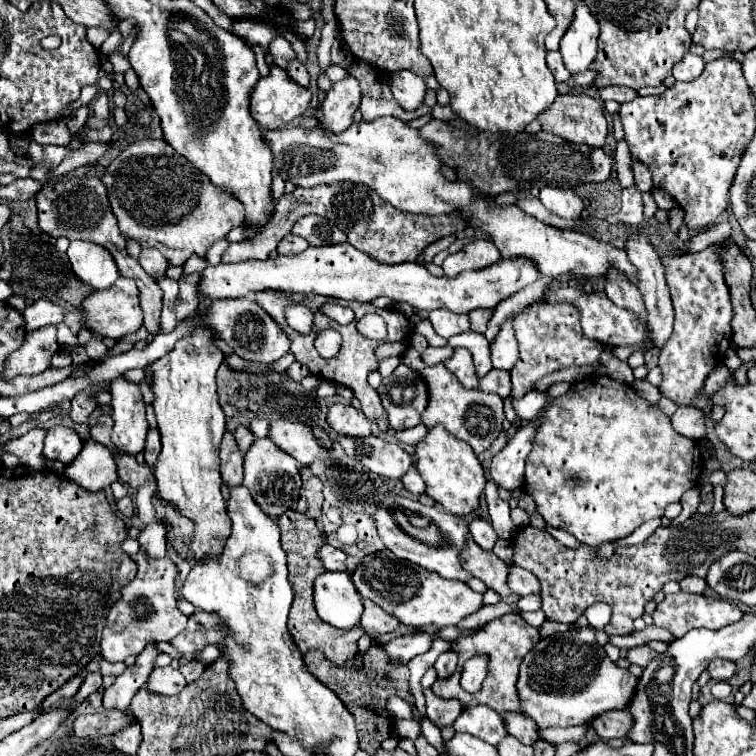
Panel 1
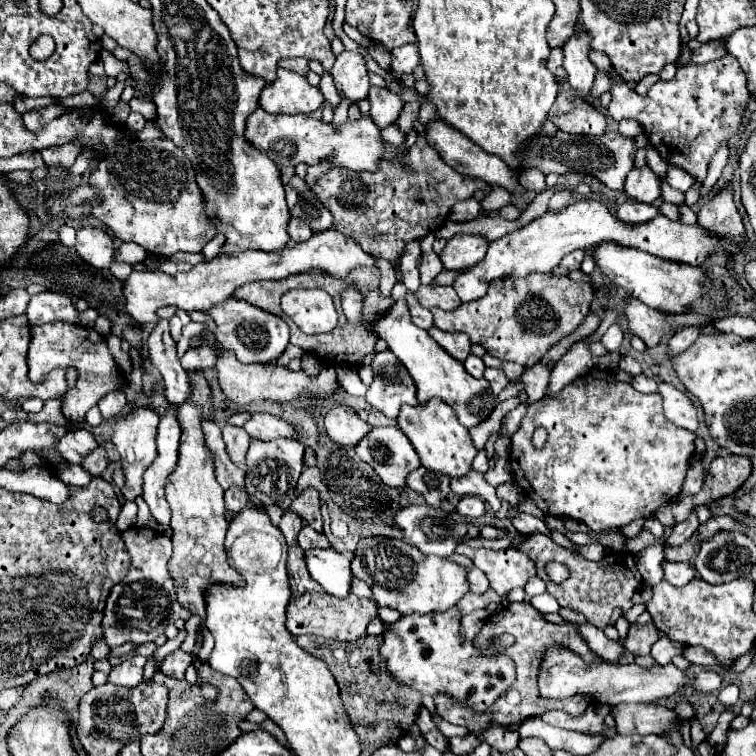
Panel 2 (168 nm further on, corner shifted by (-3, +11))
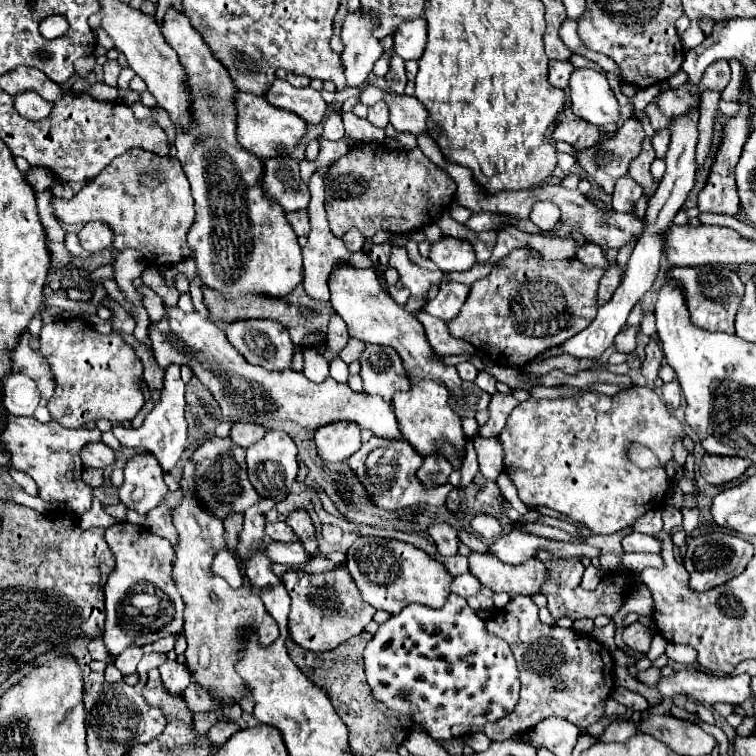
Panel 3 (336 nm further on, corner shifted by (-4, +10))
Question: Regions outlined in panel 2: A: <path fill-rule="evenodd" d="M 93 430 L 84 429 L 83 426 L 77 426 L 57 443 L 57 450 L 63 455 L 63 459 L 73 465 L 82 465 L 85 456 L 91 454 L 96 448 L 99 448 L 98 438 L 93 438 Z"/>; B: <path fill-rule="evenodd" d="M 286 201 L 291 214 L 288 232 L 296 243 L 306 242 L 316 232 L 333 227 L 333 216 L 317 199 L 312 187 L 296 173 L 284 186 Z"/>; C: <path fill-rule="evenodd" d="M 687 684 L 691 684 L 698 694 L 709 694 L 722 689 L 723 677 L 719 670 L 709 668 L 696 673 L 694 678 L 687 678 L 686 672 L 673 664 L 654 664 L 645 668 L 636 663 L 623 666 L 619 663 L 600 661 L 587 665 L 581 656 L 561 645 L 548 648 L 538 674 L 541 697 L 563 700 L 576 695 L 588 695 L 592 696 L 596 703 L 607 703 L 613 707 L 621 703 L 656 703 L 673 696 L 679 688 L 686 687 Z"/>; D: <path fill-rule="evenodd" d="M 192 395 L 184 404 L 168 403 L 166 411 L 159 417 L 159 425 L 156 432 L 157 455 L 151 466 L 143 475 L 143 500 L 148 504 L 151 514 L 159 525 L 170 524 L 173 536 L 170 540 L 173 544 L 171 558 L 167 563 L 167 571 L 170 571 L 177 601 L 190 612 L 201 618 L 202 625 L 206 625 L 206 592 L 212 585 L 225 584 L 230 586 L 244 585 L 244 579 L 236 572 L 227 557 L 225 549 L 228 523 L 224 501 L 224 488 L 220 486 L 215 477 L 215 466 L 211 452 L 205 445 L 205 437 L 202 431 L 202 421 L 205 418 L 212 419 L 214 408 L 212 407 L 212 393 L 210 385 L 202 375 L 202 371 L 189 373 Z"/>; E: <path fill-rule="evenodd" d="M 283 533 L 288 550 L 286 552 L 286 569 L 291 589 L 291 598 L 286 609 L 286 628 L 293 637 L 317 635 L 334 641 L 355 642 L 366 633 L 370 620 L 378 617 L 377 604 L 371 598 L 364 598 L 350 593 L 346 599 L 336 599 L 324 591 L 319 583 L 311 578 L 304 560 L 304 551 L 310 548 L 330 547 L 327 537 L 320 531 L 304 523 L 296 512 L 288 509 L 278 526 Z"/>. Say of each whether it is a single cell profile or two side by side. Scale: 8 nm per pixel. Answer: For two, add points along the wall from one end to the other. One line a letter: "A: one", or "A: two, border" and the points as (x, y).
A: one
B: two, border (291, 217), (301, 218), (314, 232)
C: one
D: two, border (178, 405), (176, 418), (181, 433), (177, 460), (164, 488), (170, 523)
E: two, border (305, 524), (296, 536), (298, 545), (304, 550)

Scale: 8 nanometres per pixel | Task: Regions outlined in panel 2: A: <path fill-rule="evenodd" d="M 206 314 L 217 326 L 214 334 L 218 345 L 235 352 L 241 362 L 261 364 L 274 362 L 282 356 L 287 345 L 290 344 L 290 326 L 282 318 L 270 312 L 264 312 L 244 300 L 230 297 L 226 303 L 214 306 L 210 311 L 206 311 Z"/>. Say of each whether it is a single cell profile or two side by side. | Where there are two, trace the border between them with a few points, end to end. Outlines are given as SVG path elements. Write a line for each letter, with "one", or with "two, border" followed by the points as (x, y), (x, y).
A: one

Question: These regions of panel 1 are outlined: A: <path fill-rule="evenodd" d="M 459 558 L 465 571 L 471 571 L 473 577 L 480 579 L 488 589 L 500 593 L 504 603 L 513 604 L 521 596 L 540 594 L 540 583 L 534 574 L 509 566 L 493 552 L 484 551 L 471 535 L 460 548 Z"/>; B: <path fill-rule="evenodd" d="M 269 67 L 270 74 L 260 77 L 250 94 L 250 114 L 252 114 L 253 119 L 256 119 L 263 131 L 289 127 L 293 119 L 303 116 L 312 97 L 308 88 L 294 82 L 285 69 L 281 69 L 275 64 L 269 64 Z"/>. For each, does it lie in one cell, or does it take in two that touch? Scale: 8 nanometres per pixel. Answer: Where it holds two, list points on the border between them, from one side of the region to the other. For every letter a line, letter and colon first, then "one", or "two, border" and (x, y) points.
A: two, border (509, 566), (506, 576), (507, 586), (520, 596)
B: one

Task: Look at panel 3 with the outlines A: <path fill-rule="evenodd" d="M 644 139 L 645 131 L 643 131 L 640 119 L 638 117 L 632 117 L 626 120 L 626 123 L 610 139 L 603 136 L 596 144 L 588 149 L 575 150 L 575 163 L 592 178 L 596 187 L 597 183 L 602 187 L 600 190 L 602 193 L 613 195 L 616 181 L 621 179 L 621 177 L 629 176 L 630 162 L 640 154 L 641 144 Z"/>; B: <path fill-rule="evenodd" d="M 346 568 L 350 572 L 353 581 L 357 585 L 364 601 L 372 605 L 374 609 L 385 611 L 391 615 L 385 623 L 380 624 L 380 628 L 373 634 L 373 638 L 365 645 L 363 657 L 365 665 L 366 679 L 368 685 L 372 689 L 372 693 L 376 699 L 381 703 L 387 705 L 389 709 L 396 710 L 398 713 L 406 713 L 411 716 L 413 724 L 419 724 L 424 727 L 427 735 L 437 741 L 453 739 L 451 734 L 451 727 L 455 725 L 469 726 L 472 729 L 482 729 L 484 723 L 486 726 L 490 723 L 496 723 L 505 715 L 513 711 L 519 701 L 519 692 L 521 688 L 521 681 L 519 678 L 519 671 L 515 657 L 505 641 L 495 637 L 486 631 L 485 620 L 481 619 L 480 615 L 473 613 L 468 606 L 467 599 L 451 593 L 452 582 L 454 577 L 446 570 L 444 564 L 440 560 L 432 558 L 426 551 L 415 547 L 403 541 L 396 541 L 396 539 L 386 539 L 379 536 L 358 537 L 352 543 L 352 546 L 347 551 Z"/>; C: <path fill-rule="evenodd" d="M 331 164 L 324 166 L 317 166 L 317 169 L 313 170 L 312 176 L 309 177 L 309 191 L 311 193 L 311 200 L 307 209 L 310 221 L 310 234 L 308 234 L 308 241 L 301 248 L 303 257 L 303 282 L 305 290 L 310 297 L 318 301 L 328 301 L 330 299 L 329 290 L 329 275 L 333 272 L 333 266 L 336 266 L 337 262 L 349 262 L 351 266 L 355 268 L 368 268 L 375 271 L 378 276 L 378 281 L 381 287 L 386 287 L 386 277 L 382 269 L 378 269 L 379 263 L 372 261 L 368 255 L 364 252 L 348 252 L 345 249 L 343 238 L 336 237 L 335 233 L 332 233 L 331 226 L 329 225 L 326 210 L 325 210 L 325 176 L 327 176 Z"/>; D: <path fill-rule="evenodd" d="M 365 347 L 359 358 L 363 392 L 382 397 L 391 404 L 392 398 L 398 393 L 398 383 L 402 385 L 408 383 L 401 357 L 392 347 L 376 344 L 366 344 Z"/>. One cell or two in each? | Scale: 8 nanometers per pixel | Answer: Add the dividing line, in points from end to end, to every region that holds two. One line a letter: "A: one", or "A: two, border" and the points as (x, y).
A: one
B: two, border (451, 593), (439, 608), (432, 608), (419, 603), (409, 603), (398, 613), (391, 616)
C: one
D: one

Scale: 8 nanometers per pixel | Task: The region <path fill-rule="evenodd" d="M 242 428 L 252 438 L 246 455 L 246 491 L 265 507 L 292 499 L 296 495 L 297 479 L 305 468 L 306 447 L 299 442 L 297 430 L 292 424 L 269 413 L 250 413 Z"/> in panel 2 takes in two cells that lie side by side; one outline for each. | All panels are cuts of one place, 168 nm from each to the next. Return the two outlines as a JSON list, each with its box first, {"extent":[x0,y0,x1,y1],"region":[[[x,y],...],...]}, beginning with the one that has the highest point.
[{"extent":[242,413,298,441],"region":[[[250,413],[242,428],[252,439],[262,441],[277,438],[298,439],[297,430],[292,424],[269,413]]]},{"extent":[246,438,304,506],"region":[[[277,438],[268,441],[251,439],[246,455],[246,491],[264,506],[283,504],[296,495],[297,479],[304,467],[304,450],[298,439]]]}]

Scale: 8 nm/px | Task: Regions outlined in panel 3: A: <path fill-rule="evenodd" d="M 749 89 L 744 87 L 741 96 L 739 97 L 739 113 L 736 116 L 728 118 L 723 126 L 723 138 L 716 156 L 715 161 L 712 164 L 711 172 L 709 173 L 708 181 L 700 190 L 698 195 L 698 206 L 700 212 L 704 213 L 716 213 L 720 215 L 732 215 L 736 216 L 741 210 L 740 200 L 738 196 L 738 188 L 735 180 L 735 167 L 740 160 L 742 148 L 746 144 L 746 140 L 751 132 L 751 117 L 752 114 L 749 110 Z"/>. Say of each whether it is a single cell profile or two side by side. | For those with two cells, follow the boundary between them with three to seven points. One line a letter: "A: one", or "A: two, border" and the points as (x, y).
A: one

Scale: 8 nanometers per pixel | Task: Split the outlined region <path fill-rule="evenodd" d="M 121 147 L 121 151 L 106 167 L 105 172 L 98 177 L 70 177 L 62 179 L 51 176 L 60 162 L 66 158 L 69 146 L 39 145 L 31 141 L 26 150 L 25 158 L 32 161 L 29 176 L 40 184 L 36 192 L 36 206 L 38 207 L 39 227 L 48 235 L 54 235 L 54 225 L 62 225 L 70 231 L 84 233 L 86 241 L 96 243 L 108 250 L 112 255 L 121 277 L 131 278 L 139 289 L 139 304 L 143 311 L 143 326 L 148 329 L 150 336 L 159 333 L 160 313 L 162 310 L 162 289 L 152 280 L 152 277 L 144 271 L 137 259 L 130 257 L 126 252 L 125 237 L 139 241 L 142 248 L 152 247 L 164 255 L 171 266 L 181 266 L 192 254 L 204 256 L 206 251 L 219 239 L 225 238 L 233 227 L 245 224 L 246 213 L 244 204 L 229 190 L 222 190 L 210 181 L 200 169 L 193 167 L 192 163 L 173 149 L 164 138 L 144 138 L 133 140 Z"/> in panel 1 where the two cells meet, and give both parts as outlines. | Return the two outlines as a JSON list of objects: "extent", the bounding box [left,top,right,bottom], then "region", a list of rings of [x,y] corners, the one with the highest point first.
[{"extent":[101,138,245,266],"region":[[[164,138],[133,140],[121,147],[121,151],[106,167],[101,180],[107,188],[107,195],[113,215],[117,217],[121,234],[139,241],[142,248],[152,247],[164,255],[171,266],[181,266],[192,254],[204,256],[219,239],[225,238],[233,227],[245,224],[244,204],[229,190],[222,190],[210,181],[200,169],[173,149]]]},{"extent":[25,141,163,336],"region":[[[31,141],[26,150],[25,158],[33,162],[29,176],[40,184],[35,196],[40,230],[48,235],[54,235],[54,225],[62,225],[70,231],[84,233],[86,241],[101,245],[104,250],[108,250],[121,277],[133,279],[138,286],[139,304],[143,311],[143,326],[148,329],[150,336],[156,336],[160,331],[160,313],[163,306],[162,289],[144,271],[137,259],[130,257],[126,252],[125,236],[121,234],[117,217],[113,215],[104,182],[101,178],[93,176],[72,176],[70,179],[51,176],[53,169],[56,169],[60,162],[66,158],[68,151],[69,146],[39,145],[35,141]]]}]

